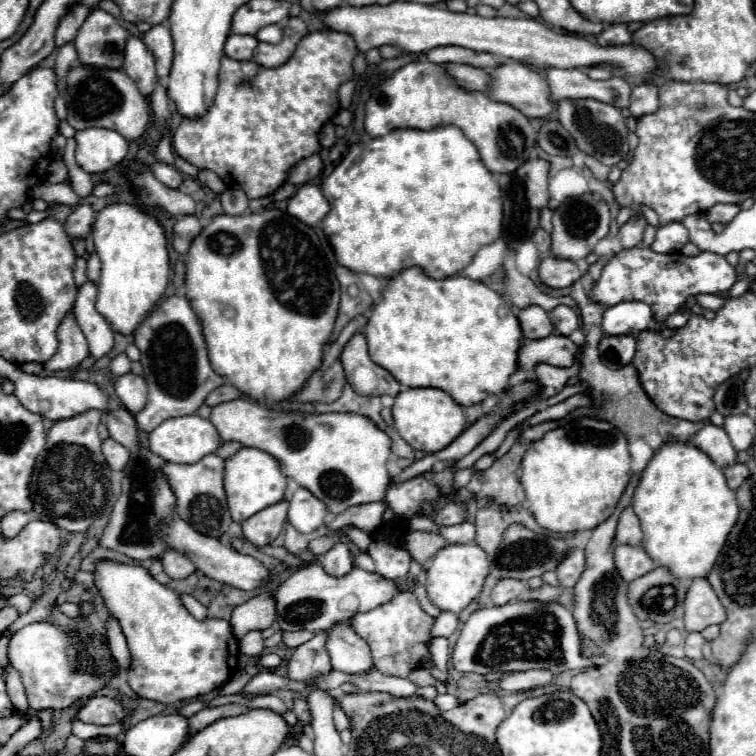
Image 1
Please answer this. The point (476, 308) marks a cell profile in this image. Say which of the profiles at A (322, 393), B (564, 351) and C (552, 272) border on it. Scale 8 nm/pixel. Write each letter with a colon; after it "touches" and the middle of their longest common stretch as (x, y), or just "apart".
A: touches (367, 323)
B: touches (518, 354)
C: apart

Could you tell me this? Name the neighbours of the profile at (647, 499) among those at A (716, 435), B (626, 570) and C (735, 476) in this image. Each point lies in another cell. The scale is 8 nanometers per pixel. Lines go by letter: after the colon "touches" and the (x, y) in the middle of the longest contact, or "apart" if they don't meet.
A: touches (706, 455)
B: touches (648, 555)
C: touches (726, 481)

